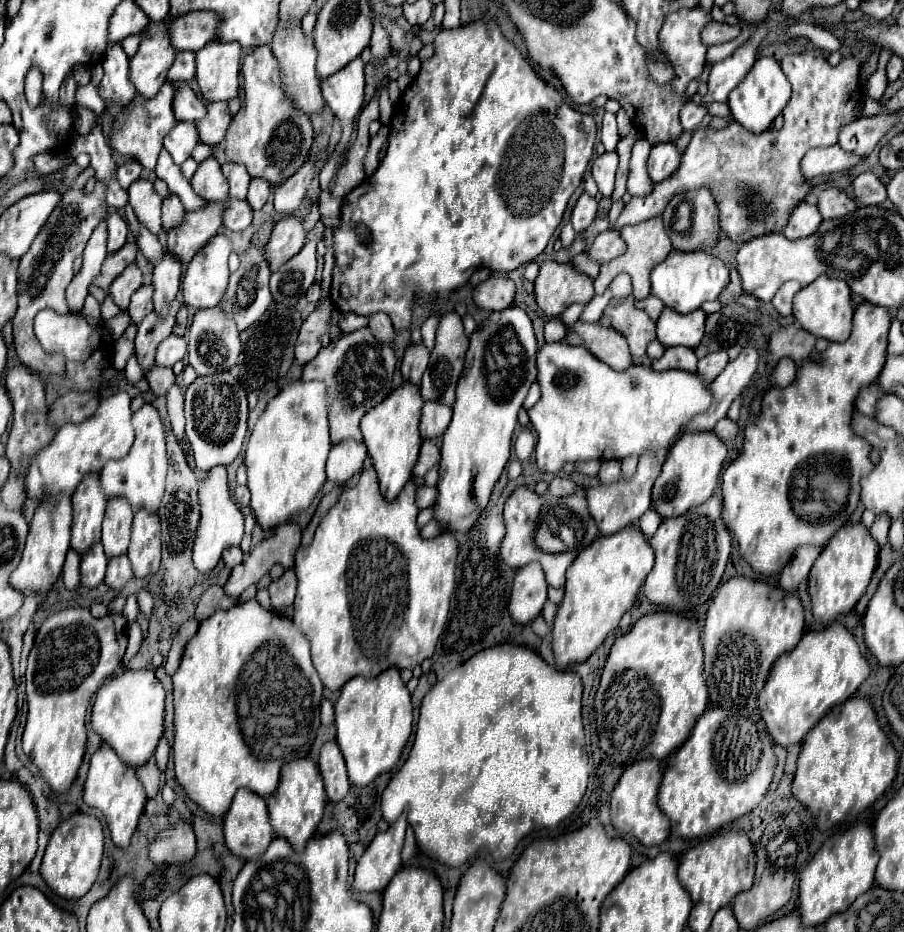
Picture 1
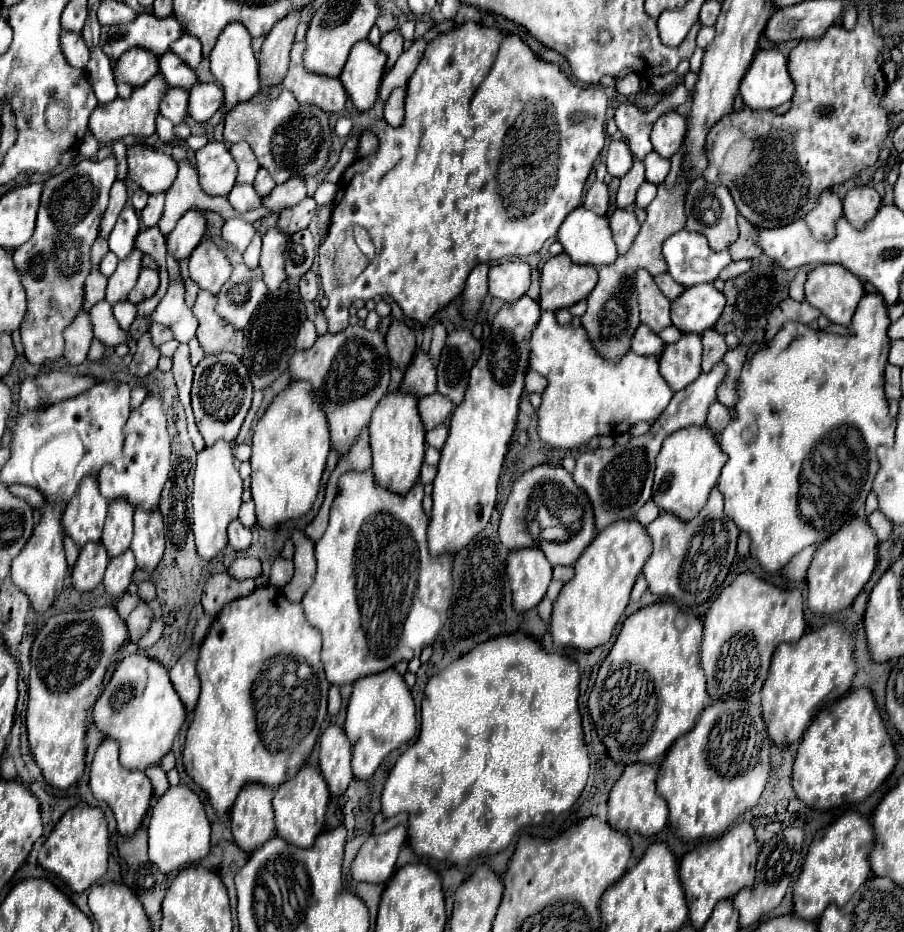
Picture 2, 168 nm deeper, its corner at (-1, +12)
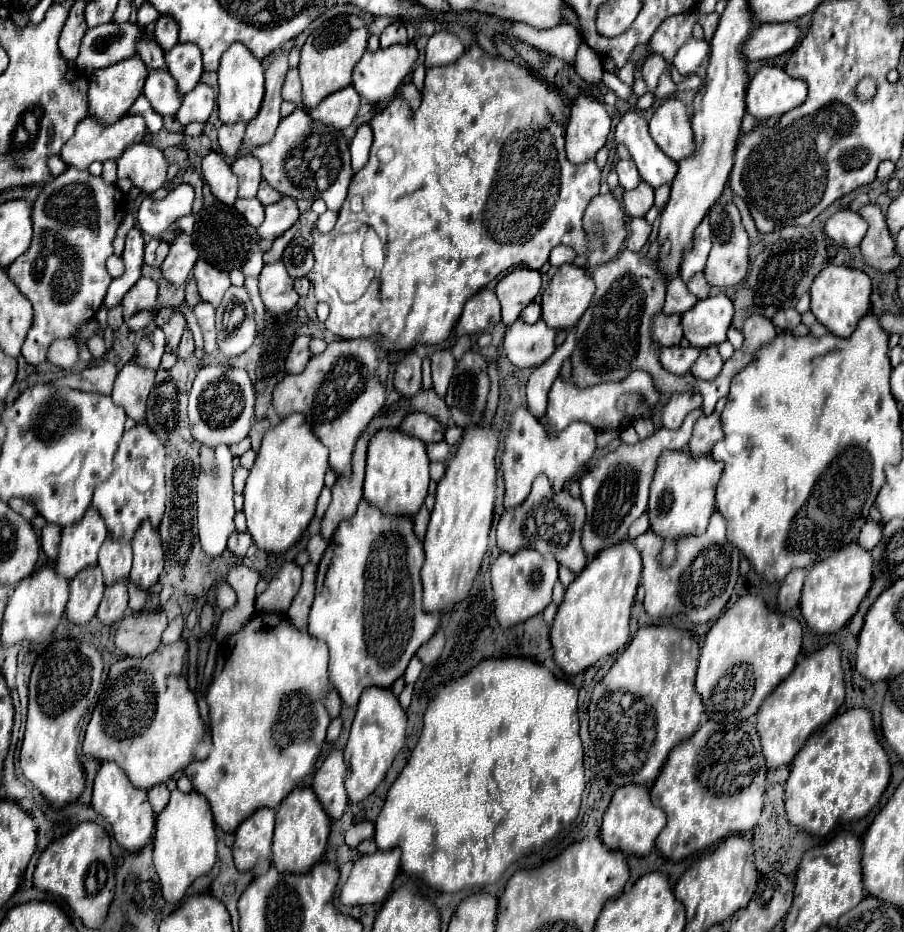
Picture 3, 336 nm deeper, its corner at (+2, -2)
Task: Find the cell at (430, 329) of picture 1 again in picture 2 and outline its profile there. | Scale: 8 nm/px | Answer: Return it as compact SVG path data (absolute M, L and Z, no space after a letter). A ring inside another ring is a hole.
M436 323L434 325L434 333L432 333L432 345L430 345L430 355L432 355L432 361L436 363L438 357L440 357L440 351L444 347L444 341L446 341L446 329L442 327L442 323Z

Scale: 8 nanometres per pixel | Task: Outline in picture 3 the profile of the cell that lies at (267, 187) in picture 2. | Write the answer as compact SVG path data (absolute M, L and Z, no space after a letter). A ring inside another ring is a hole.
M261 183L261 187L259 187L259 193L257 193L257 199L261 201L261 203L265 203L265 205L271 205L271 203L277 203L279 199L281 199L283 195L277 191L277 189L273 189L273 187L269 187L269 183Z

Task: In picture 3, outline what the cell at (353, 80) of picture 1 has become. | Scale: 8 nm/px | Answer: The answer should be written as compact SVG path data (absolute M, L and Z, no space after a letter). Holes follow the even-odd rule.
M413 43L391 45L387 49L379 49L375 53L365 51L353 69L353 87L357 89L357 93L363 99L367 99L371 103L383 103L385 99L391 99L397 93L397 89L403 85L403 81L413 73L413 65L415 65L417 57L419 57L419 49Z

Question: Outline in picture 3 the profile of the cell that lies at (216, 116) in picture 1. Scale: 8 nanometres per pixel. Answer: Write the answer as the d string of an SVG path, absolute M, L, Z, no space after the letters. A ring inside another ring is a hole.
M199 83L193 91L183 95L183 103L177 111L177 119L181 125L191 121L205 123L215 107L215 93L207 83Z

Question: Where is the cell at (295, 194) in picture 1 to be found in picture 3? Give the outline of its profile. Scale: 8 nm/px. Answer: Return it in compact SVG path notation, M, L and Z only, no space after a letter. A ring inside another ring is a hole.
M283 197L281 201L269 205L265 209L265 221L259 225L259 235L261 239L277 239L281 237L289 227L293 227L299 219L299 209L297 203L289 197Z

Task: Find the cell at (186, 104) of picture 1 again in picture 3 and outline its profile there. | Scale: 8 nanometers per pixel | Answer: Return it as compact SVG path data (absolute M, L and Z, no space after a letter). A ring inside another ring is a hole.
M141 39L141 43L137 43L137 55L145 61L145 65L149 69L161 69L165 67L165 59L163 59L163 49L157 45L155 39Z

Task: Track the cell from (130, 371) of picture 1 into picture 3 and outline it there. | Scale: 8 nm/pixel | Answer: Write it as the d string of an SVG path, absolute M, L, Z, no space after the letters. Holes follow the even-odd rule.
M173 313L173 317L163 325L163 331L165 331L165 337L167 337L167 345L171 351L177 351L179 347L179 341L181 341L181 335L183 335L183 329L185 329L185 319L181 313Z

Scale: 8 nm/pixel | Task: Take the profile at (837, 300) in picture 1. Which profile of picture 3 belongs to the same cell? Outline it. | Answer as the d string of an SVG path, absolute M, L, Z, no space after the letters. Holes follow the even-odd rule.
M827 265L811 285L811 311L821 325L839 337L849 337L857 321L865 317L871 309L871 277L859 269L845 265Z

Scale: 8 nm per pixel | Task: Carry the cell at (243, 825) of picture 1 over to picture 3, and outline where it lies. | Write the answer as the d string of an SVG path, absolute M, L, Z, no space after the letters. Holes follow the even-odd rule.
M259 809L247 817L235 831L233 857L239 871L251 871L261 859L271 857L271 839L275 825L275 809Z

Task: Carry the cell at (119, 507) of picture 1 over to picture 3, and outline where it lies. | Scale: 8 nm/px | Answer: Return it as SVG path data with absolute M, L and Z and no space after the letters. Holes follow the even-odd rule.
M108 536L99 550L97 565L100 569L103 569L105 585L117 583L121 579L127 579L129 571L131 571L131 543L127 543L127 541L118 542L111 536Z

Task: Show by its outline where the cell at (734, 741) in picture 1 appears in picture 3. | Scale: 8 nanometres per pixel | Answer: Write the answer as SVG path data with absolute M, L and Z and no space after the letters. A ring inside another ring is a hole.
M709 719L701 723L691 739L679 743L669 753L667 763L663 765L655 785L651 787L651 803L661 807L667 815L667 825L655 841L661 855L679 863L689 855L699 853L705 847L727 839L729 835L753 829L759 821L759 813L763 807L765 775L767 775L765 757L761 753L757 729L751 721L717 723Z

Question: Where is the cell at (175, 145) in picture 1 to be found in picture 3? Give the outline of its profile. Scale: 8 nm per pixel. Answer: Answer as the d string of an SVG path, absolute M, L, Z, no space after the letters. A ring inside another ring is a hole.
M149 71L143 95L159 115L175 115L181 105L181 93L177 91L169 71Z

